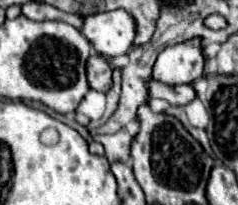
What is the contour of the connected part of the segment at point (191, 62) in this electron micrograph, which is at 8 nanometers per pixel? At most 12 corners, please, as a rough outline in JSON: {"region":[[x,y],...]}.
{"region":[[201,41],[165,47],[153,79],[167,85],[201,77],[205,55]]}

